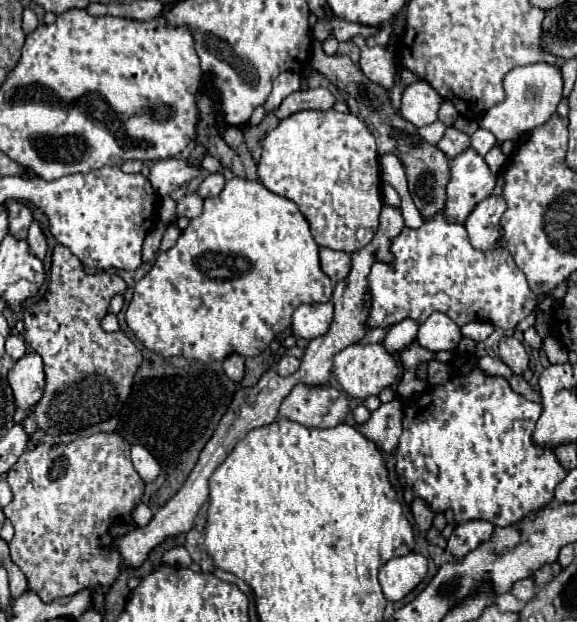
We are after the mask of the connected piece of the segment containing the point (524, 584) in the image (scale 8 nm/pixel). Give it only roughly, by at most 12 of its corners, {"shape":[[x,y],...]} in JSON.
{"shape":[[531,578],[517,580],[511,594],[523,602],[535,596]]}

